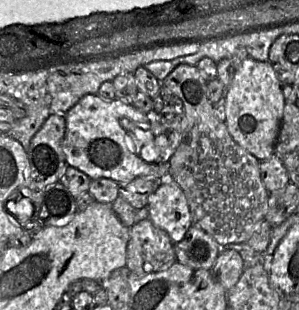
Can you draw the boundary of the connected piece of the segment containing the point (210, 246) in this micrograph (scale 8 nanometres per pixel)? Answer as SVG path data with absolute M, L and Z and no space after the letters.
M191 225L181 241L174 244L177 262L210 271L222 249L212 236L194 225Z

